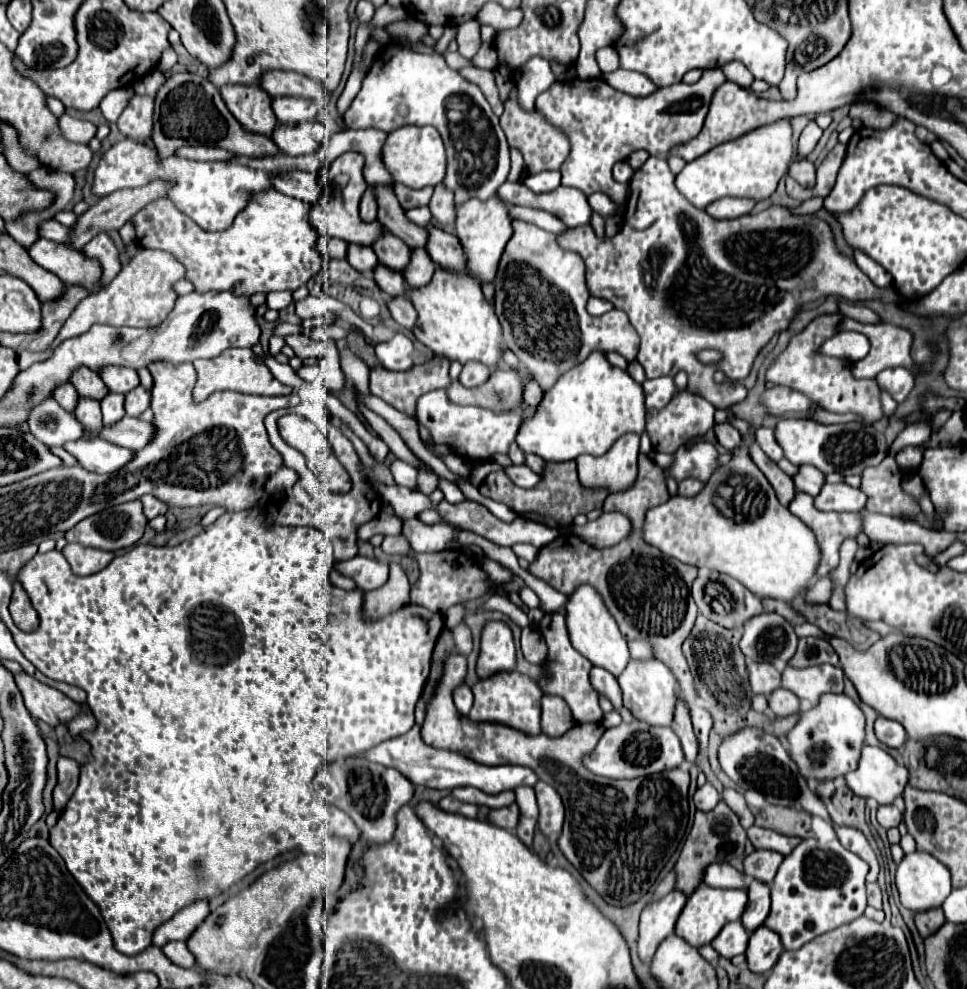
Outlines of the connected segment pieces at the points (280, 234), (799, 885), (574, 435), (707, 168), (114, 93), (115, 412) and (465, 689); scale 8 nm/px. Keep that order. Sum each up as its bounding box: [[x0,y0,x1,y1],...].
[[133,190,323,294],[765,838,869,950],[517,352,645,462],[675,118,795,208],[101,86,133,122],[101,394,125,426],[453,684,473,716]]

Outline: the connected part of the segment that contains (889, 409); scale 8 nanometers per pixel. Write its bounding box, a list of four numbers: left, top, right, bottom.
[881,390,897,418]

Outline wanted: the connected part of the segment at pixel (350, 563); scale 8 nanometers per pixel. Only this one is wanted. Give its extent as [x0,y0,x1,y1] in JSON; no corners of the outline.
[337,556,389,592]

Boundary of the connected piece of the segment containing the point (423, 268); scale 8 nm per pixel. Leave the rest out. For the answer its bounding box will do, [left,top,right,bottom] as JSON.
[403,250,435,288]

